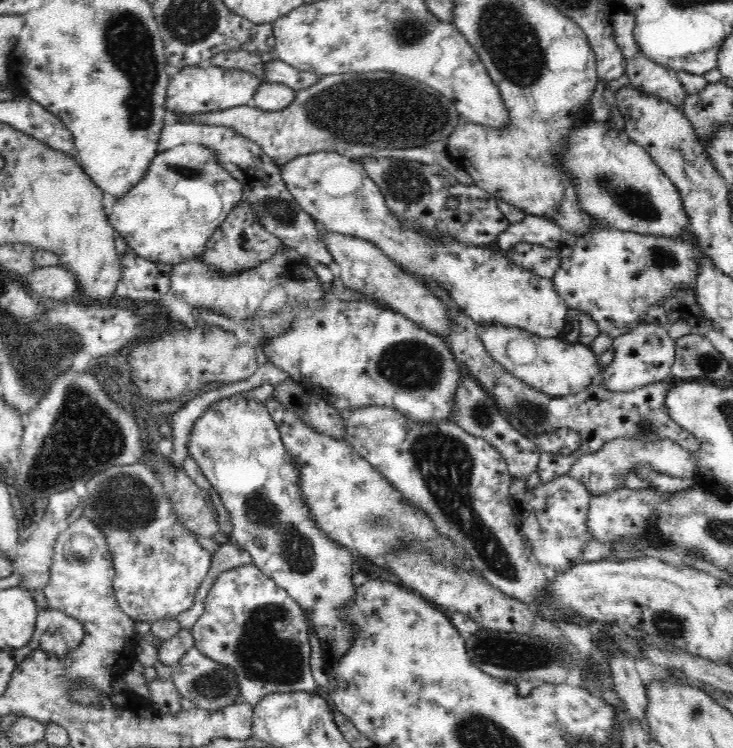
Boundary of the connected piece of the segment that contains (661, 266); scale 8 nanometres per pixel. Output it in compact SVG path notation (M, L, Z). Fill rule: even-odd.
M592 227L586 236L564 236L559 247L558 270L551 278L554 288L568 309L590 314L599 326L599 332L618 338L639 326L644 314L655 305L666 303L678 294L678 288L695 288L700 262L700 248L691 232L676 238L639 234L612 227Z

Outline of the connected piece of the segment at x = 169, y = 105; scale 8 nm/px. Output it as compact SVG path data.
M186 66L182 69L172 70L164 106L175 114L189 115L226 110L235 106L249 104L262 83L258 75L242 72L242 86L238 88L238 84L228 84L226 82L224 69L228 68L220 68L219 66L208 66L208 68Z

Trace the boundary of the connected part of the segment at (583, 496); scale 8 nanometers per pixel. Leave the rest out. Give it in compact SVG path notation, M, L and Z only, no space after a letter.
M569 474L554 478L548 484L540 484L531 491L526 491L525 482L526 480L512 480L508 496L519 533L528 539L526 545L530 547L530 558L552 566L556 572L586 562L581 560L581 554L586 544L593 539L587 525L591 492Z

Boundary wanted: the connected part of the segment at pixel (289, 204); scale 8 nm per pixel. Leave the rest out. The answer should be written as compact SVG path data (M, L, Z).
M176 122L166 124L161 130L157 152L164 152L182 144L200 144L211 148L215 152L220 167L242 185L241 202L252 205L258 222L266 228L266 231L276 236L284 246L291 248L299 256L315 260L316 263L328 265L333 261L333 256L322 242L323 232L318 231L314 224L316 220L298 205L283 182L281 166L264 153L259 144L225 126Z

